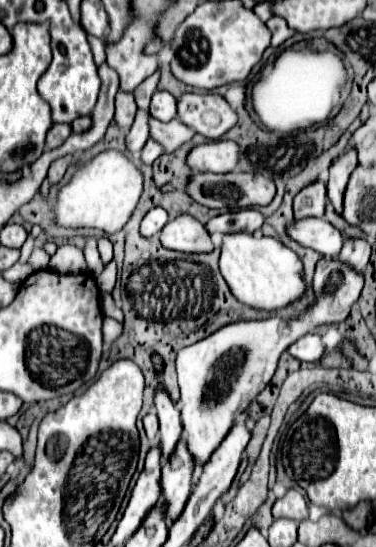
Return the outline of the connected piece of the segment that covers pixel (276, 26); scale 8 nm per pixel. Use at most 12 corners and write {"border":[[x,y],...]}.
{"border":[[283,17],[267,21],[273,33],[273,47],[279,47],[285,39],[295,35]]}

